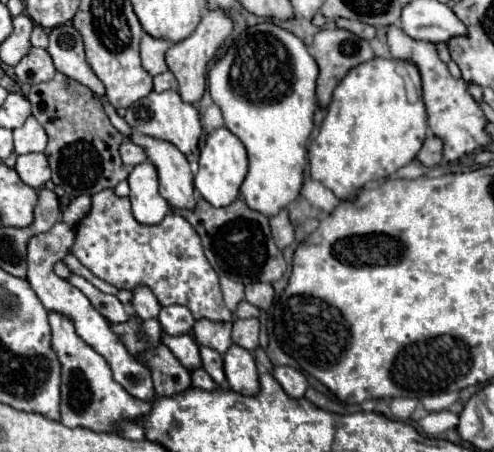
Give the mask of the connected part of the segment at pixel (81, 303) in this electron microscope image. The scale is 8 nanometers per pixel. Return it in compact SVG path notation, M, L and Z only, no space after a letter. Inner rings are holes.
M58 221L50 231L34 235L34 239L28 241L28 283L48 311L58 311L62 315L68 315L74 321L76 333L108 361L108 365L112 367L112 373L114 373L114 381L118 381L132 395L132 369L148 369L148 367L144 367L142 363L138 363L134 357L130 357L126 353L120 339L110 331L106 319L92 307L92 303L86 299L86 295L80 289L76 289L72 283L68 283L66 279L60 279L54 273L54 263L62 261L70 253L74 239L76 239L74 227L66 225L64 221Z

